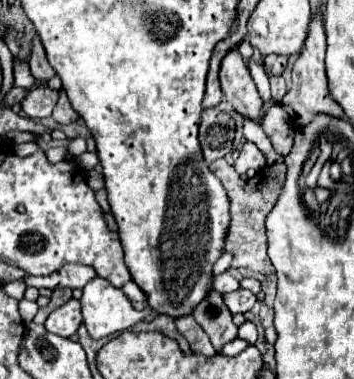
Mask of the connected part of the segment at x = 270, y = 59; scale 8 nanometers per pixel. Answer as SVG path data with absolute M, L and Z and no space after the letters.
M266 55L264 57L264 67L268 75L280 75L286 67L286 57L284 55Z

